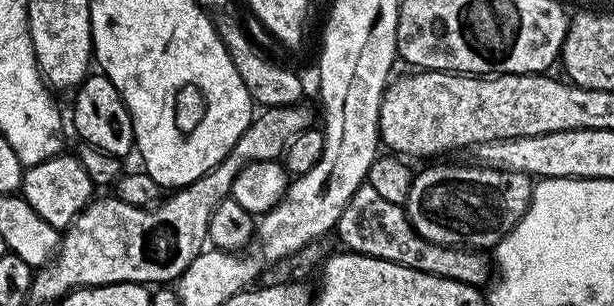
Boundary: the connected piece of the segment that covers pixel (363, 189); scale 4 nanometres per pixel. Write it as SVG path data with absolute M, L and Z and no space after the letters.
M367 181L359 189L355 189L351 201L347 201L337 222L335 235L341 238L342 248L358 255L370 255L376 259L398 263L407 269L415 269L419 273L431 273L435 277L470 283L476 288L480 288L481 283L488 284L495 271L490 256L488 259L483 252L472 251L469 245L453 247L457 245L452 242L436 243L423 237L409 224L409 216L406 215L404 206L387 201L387 197L375 193L375 189L371 189Z

